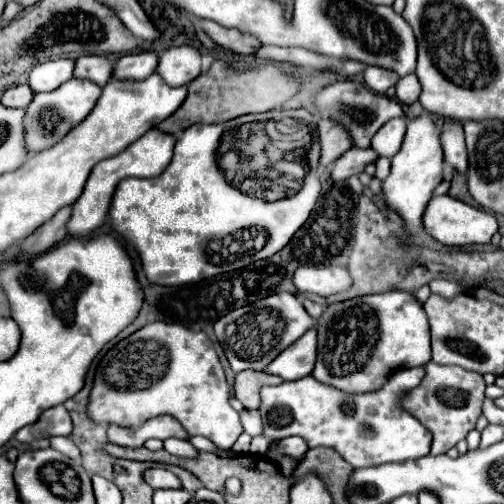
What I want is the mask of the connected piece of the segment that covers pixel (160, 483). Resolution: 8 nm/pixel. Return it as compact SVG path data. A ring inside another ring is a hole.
M148 469L144 479L152 489L182 489L182 481L166 469Z

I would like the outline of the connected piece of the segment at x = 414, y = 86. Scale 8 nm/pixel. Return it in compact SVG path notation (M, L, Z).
M412 73L412 75L406 75L404 79L400 79L396 83L396 99L404 105L412 105L414 101L418 101L420 97L420 81L418 77Z

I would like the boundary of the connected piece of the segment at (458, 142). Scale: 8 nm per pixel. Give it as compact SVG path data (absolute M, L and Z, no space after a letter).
M450 121L442 127L442 147L444 147L446 163L452 169L456 169L458 173L466 173L468 171L468 155L466 155L466 145L464 145L462 123Z

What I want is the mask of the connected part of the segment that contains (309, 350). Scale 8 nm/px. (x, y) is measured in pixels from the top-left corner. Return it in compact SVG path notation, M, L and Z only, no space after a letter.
M316 327L306 331L296 343L284 349L264 371L280 375L286 381L296 381L312 373L316 361Z

